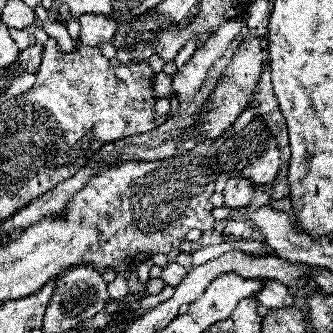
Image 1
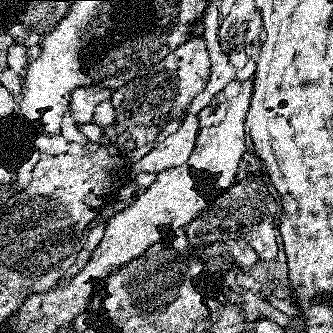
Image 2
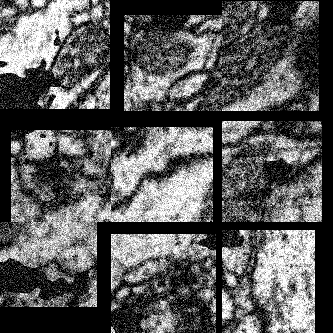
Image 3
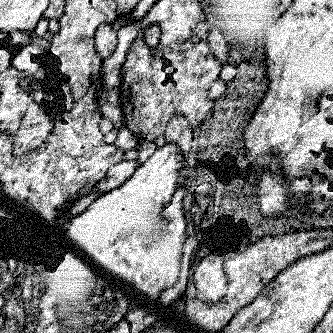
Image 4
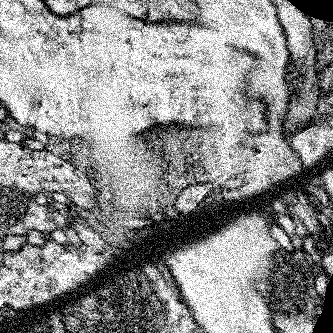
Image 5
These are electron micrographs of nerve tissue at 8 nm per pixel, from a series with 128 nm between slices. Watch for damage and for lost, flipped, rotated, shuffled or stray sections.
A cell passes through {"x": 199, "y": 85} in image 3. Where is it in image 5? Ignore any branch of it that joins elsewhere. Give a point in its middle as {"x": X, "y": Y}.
{"x": 92, "y": 238}

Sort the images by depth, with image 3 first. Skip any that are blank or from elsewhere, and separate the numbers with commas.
3, 2, 1, 5, 4

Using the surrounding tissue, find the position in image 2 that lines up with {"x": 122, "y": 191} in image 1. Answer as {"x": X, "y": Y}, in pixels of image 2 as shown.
{"x": 113, "y": 286}

